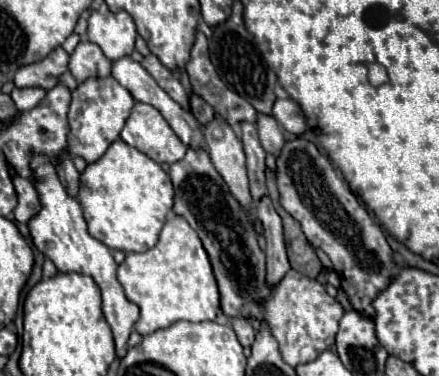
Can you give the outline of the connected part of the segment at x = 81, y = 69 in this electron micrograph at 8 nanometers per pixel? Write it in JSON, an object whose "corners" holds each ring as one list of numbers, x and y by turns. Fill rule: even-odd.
{"corners":[[83,39,69,55,69,71,77,83,83,83,87,77,111,75,111,61,103,55,99,45]]}

